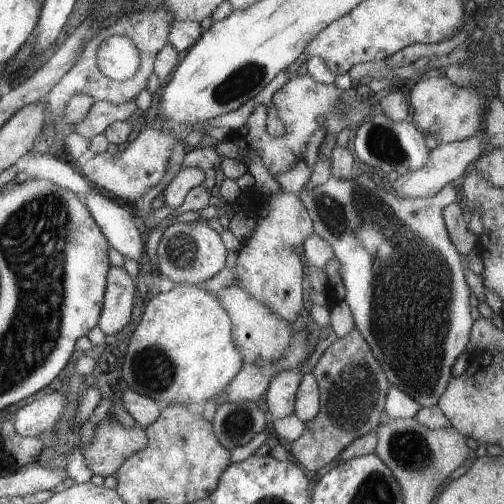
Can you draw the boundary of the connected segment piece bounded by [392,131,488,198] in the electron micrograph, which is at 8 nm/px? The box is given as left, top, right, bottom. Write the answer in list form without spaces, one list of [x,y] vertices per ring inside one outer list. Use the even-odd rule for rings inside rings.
[[[483,131],[473,133],[460,141],[450,143],[438,143],[435,148],[429,151],[425,164],[414,171],[407,171],[399,175],[392,183],[395,190],[395,197],[421,197],[427,198],[436,195],[446,184],[461,180],[470,169],[474,160],[482,154],[482,149],[486,146],[488,138]]]

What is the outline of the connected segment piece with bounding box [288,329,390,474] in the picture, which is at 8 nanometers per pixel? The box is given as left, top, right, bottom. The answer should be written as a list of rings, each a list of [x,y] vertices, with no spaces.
[[[351,329],[345,336],[329,344],[311,372],[318,384],[320,412],[311,420],[304,422],[305,428],[301,436],[288,444],[288,451],[295,458],[295,464],[307,474],[329,464],[352,440],[376,428],[381,422],[381,417],[384,416],[384,394],[390,386],[381,365],[375,360],[371,349],[358,330]]]

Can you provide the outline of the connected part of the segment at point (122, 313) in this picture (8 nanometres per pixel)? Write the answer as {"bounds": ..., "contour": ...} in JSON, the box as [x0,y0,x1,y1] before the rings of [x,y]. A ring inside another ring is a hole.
{"bounds":[96,265,133,335],"contour":[[[111,265],[106,274],[103,306],[96,324],[104,335],[115,335],[127,324],[133,292],[133,280],[125,269]]]}

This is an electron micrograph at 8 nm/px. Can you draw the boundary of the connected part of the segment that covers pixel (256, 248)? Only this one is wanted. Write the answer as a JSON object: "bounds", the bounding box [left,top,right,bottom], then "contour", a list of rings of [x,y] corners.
{"bounds":[234,188,312,324],"contour":[[[279,188],[277,194],[269,198],[259,194],[256,189],[246,194],[249,195],[245,200],[249,209],[258,209],[263,205],[271,209],[264,218],[258,218],[255,214],[255,230],[245,242],[241,242],[234,266],[236,279],[246,293],[268,306],[270,314],[273,313],[275,318],[279,317],[292,324],[299,316],[303,302],[302,262],[293,248],[301,246],[312,233],[312,220],[300,199],[284,192],[282,188]]]}

